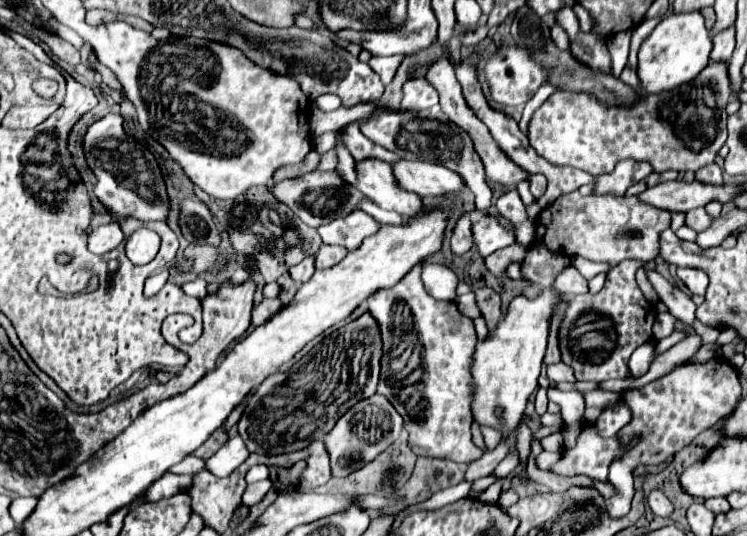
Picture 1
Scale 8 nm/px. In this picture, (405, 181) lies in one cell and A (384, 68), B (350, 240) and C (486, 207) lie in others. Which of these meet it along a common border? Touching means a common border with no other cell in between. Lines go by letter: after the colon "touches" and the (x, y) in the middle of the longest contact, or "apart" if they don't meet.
A: apart
B: apart
C: touches (460, 178)

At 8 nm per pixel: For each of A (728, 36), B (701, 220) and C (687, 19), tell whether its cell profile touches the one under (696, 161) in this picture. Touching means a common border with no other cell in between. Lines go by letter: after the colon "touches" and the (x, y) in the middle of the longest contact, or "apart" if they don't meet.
A: touches (719, 61)
B: apart
C: touches (675, 86)

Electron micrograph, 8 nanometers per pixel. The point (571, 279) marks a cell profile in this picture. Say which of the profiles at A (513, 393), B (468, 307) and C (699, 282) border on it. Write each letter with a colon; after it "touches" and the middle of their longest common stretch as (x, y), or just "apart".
A: touches (558, 292)
B: apart
C: apart

